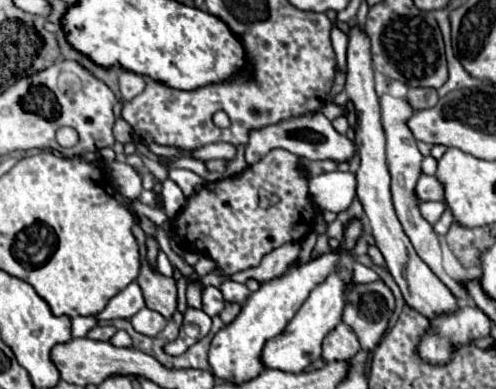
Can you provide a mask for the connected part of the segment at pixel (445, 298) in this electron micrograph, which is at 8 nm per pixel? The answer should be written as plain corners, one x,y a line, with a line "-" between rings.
355,25
347,33
347,37
349,37
347,81
345,81
345,89
335,97
335,103
343,105
343,103
351,101
355,105
355,113
357,113
355,145
357,145
357,151
361,155
361,165
357,169
357,197
363,203
363,209
365,209
365,215
369,219
369,227
371,227
371,233
375,237
375,243
385,257
387,269
391,271
393,279
399,285
405,303
409,307
413,307
415,311
419,311
421,315
425,315
427,319
433,319
435,315
453,313
457,309
457,299
443,283
439,283
439,279
435,279
433,271
419,259
419,255
415,255
415,249
411,247
411,243
409,243
407,235
403,233
401,223
393,211
391,191
389,191
391,177
389,177
389,169
387,169
387,161
385,161
385,133
381,127
379,97
373,89
373,63
371,63
369,39
367,39
365,31
359,29
359,25

